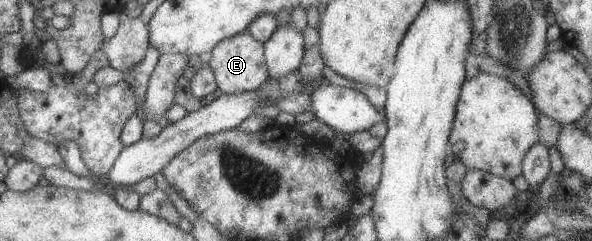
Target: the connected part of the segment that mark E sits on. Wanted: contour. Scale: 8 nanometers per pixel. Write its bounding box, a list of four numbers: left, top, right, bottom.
[209,32,269,95]

